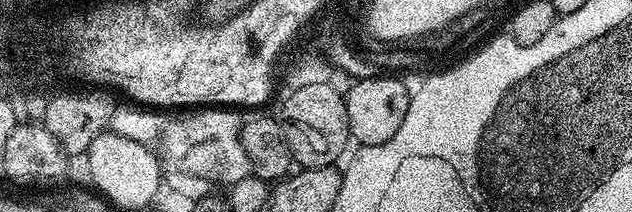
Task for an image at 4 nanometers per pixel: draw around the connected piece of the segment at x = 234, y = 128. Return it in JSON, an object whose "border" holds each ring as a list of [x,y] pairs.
{"border":[[[203,108],[188,114],[191,114],[188,118],[179,118],[162,127],[161,158],[164,163],[172,162],[179,169],[176,171],[193,178],[204,178],[210,184],[224,182],[227,188],[251,174],[251,161],[240,134],[241,118],[235,115],[238,113],[234,109]]]}

